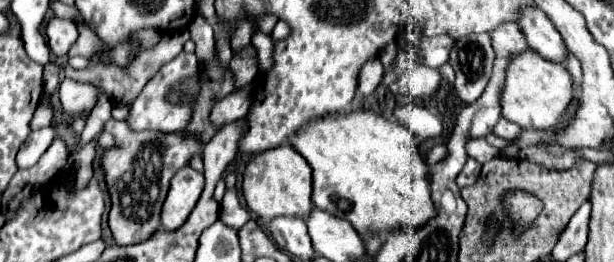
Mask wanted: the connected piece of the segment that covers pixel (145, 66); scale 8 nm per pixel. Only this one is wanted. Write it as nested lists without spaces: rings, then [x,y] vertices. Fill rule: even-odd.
[[[177,29],[177,31],[167,31],[161,35],[161,41],[149,49],[143,49],[129,65],[125,67],[119,67],[119,65],[95,65],[95,67],[87,67],[83,71],[75,71],[71,67],[65,67],[65,75],[73,77],[73,79],[79,79],[79,81],[87,81],[87,83],[95,83],[95,85],[101,85],[105,89],[105,93],[109,95],[113,107],[119,107],[119,105],[131,105],[137,95],[141,93],[141,89],[145,87],[145,83],[161,69],[161,65],[165,65],[167,61],[171,61],[175,55],[179,55],[183,51],[183,45],[185,41],[189,39],[189,31],[187,29]]]

